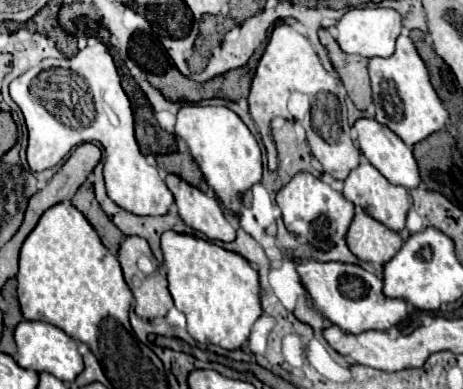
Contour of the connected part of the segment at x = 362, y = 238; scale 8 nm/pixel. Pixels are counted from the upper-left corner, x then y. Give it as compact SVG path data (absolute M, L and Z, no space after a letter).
M360 208L350 224L346 242L356 258L376 264L386 264L402 246L398 232L386 228Z

